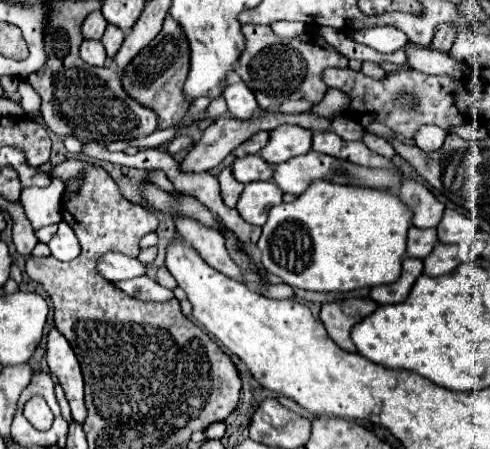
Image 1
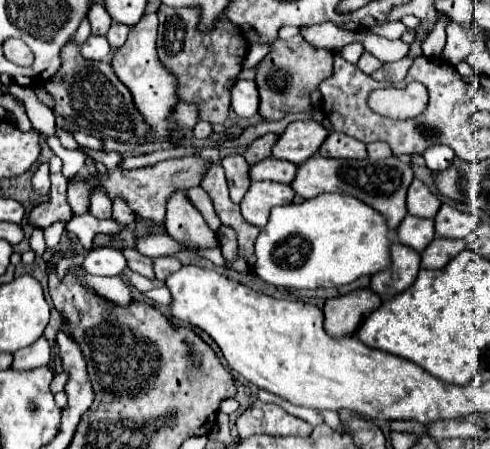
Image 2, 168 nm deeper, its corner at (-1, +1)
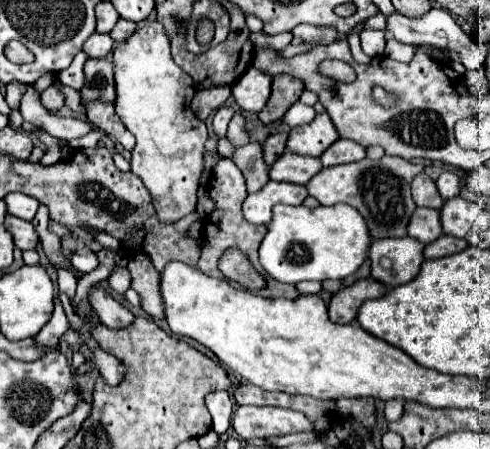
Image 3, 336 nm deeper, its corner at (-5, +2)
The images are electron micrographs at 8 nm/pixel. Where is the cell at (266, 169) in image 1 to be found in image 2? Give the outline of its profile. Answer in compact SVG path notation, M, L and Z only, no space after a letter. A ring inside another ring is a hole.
M265 158L257 164L251 166L249 174L251 180L273 180L273 182L283 182L283 184L291 184L293 176L295 176L297 164L287 162L287 160L277 160L277 158Z

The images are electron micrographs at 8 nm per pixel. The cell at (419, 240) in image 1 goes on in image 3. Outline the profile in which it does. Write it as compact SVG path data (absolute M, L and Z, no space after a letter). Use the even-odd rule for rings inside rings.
M417 207L409 221L409 235L417 237L421 243L431 243L443 235L441 229L441 211Z

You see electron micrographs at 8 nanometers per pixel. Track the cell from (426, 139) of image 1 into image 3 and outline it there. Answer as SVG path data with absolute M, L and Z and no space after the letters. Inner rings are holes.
M441 173L441 177L437 179L437 189L439 189L443 201L447 201L461 193L461 181L455 173Z

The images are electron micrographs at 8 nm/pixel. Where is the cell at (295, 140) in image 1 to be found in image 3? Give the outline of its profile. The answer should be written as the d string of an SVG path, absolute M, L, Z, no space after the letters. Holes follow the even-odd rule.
M317 113L311 123L297 125L289 133L287 149L297 155L319 157L329 145L339 139L339 133L327 113Z

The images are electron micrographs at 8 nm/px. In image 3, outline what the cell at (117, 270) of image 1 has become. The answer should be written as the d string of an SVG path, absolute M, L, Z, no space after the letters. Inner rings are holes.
M77 249L77 251L73 251L71 257L69 257L69 261L71 261L71 265L73 265L79 273L89 273L89 271L93 271L93 269L99 265L97 255L91 253L89 249Z

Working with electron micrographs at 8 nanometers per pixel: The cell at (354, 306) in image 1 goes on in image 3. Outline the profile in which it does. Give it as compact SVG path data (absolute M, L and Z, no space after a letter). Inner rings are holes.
M373 277L367 279L359 279L353 285L337 291L331 297L329 303L329 319L333 323L351 323L357 319L357 311L361 307L363 301L367 299L377 299L385 295L385 285L381 285L381 281L377 283Z

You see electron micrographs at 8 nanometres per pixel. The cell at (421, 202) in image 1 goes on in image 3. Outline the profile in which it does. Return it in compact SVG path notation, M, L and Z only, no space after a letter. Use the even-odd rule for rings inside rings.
M419 173L413 179L411 195L413 195L413 201L419 207L433 207L433 209L441 209L443 207L443 199L441 199L441 195L437 191L435 181L429 175L425 175L425 173Z

